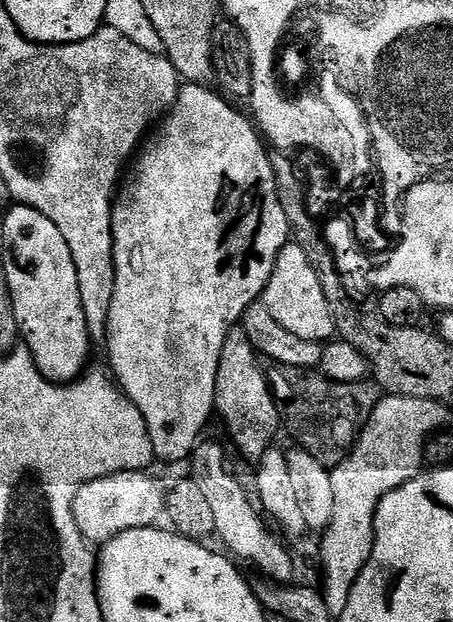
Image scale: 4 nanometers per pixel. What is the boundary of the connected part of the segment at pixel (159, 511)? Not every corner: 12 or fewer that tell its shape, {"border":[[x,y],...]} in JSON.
{"border":[[127,470],[90,480],[74,498],[89,544],[156,526],[165,487]]}

